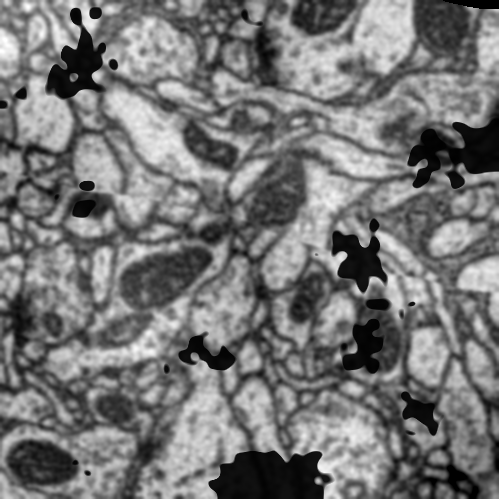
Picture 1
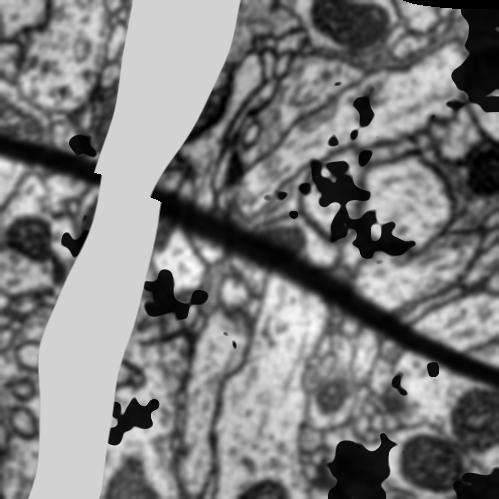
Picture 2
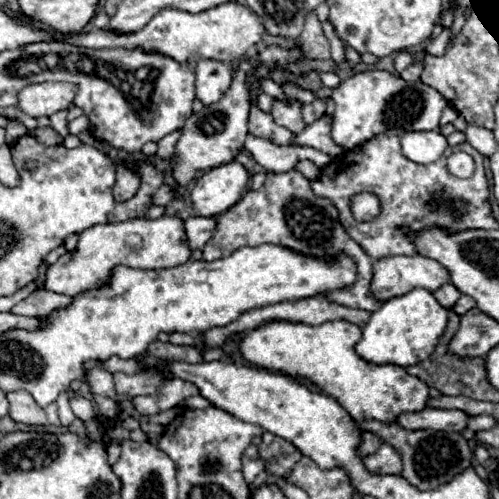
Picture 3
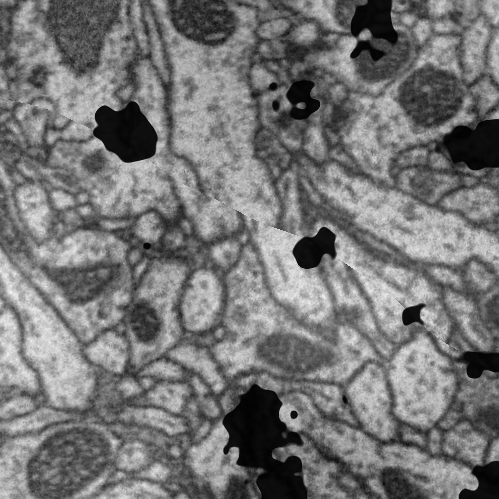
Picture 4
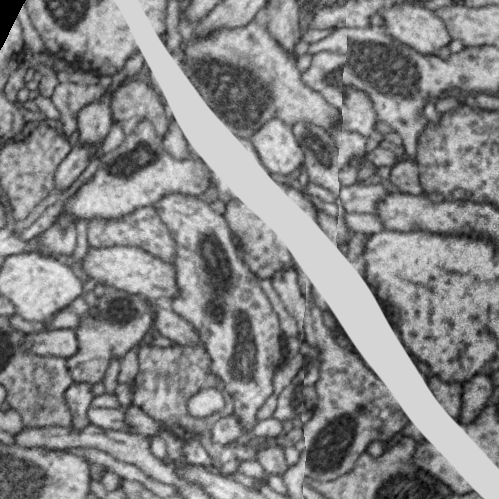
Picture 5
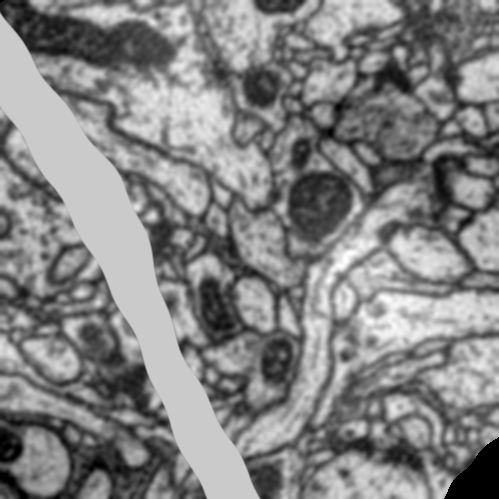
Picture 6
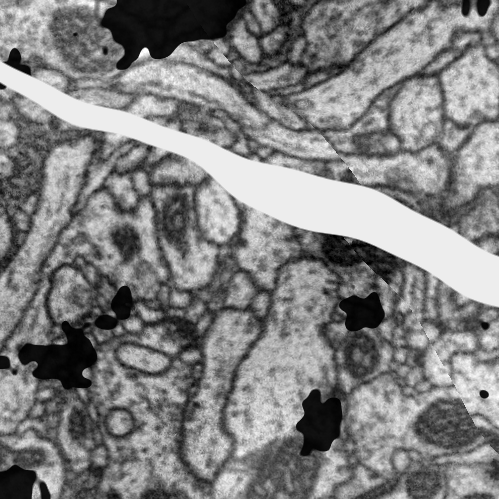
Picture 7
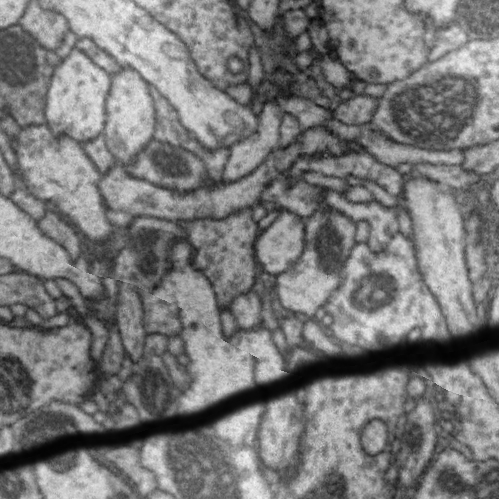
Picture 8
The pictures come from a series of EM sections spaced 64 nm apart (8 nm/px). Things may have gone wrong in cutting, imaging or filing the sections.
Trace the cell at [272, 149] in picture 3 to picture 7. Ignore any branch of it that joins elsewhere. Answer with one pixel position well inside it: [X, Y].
[120, 187]

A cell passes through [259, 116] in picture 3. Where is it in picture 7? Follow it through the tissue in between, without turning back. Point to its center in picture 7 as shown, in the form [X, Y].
[127, 162]

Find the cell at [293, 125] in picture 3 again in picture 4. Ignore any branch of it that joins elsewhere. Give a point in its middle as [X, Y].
[172, 396]

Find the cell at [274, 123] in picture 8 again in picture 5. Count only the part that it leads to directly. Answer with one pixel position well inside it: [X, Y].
[241, 329]

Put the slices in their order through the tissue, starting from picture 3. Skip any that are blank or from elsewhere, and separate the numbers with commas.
3, 4, 2, 8, 7, 6, 1, 5

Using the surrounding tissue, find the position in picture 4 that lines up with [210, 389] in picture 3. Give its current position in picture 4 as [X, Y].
[329, 163]

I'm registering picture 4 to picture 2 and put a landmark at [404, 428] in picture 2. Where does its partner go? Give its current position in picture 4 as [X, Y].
[353, 89]

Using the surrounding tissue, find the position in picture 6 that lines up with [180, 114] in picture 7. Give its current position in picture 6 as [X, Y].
[269, 383]

